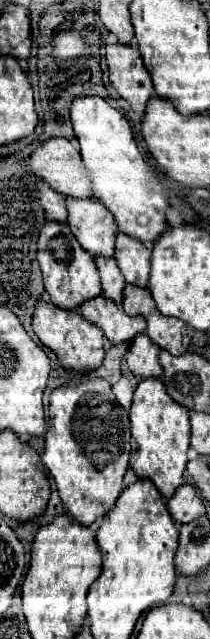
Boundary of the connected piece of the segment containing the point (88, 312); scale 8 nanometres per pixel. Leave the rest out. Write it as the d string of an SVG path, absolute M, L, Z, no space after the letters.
M103 294L85 300L79 312L87 320L95 322L103 330L103 334L109 338L109 342L113 344L129 342L133 340L133 336L137 336L139 332L147 328L143 316L127 316L121 304L115 304L111 298Z

